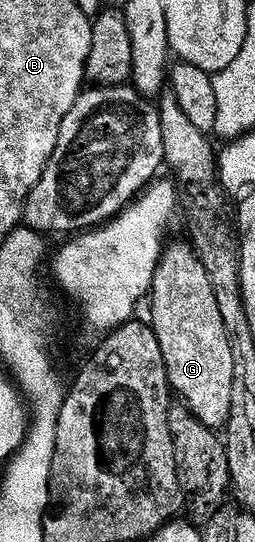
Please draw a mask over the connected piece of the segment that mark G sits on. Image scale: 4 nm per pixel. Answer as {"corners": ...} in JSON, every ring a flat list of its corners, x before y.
{"corners":[[169,243,160,256,160,265,154,274,150,293,152,317,150,323,154,334,158,334,158,346,162,346,164,369,168,375,168,386,187,408,195,414,198,422,208,428,223,429,230,418,230,397,234,386,234,354,230,354,230,338,226,338,226,325,218,310,218,298,214,298,214,286,210,286,210,274,202,266,191,243]]}

